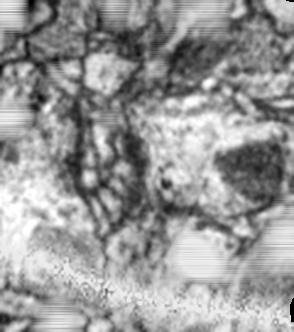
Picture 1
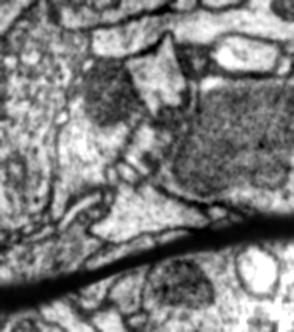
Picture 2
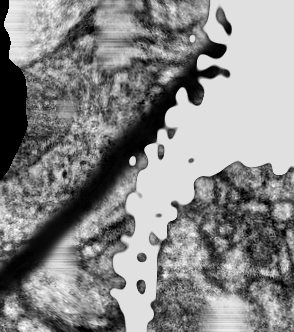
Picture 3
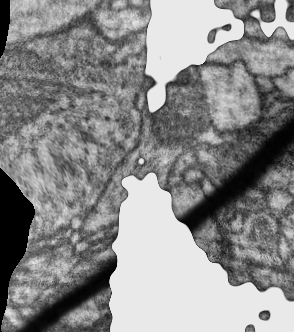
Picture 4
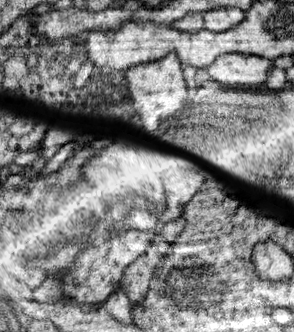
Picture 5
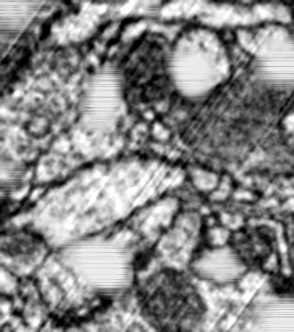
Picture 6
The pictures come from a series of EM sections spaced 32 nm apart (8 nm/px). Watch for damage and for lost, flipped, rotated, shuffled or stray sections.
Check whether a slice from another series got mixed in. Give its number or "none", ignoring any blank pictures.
1

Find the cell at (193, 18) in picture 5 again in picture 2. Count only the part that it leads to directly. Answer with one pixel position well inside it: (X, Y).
(183, 3)

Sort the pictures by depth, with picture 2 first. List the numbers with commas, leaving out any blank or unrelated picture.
2, 5, 4, 3, 6

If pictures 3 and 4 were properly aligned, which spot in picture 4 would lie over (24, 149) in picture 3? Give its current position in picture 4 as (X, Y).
(0, 123)

